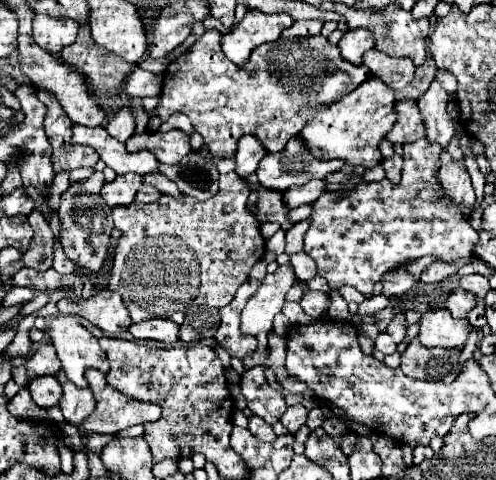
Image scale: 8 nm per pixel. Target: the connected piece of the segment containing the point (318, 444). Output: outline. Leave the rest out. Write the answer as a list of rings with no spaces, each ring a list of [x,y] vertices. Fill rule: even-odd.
[[[317,428],[309,434],[309,440],[305,442],[305,456],[313,462],[347,462],[347,456],[339,450],[339,446],[333,444],[331,436],[325,434],[325,430]]]

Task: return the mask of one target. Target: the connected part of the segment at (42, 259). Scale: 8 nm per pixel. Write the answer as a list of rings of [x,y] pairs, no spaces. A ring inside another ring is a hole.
[[[33,208],[27,218],[35,236],[29,250],[23,252],[23,264],[37,272],[45,272],[51,268],[53,262],[53,232],[47,224],[45,214],[39,208]]]

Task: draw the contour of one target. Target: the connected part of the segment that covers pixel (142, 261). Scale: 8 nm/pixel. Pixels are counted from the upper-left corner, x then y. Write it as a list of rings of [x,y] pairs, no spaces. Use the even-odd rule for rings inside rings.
[[[215,160],[219,168],[219,190],[215,196],[197,202],[191,196],[161,196],[159,202],[131,206],[115,206],[113,224],[121,230],[121,238],[117,240],[113,254],[113,268],[109,278],[109,290],[117,292],[123,298],[133,322],[143,322],[149,318],[167,318],[179,322],[185,318],[185,310],[191,306],[227,306],[237,288],[247,282],[251,266],[263,258],[265,240],[261,238],[259,226],[255,226],[255,218],[247,214],[247,184],[235,174],[235,160]]]

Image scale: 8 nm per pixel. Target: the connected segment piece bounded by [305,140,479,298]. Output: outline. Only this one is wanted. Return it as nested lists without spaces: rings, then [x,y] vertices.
[[[407,142],[403,144],[403,174],[397,186],[389,180],[361,182],[347,194],[325,192],[311,204],[305,254],[317,262],[317,274],[329,282],[329,288],[349,284],[369,298],[373,284],[383,274],[409,260],[435,256],[439,262],[455,264],[473,256],[479,232],[447,206],[447,196],[443,196],[435,176],[439,154],[439,144]]]

